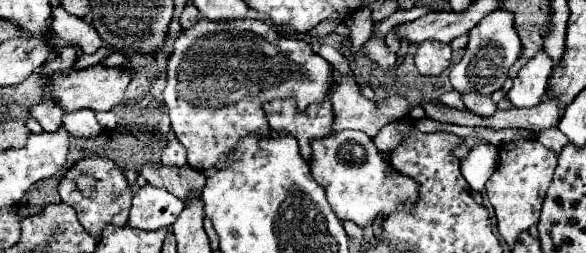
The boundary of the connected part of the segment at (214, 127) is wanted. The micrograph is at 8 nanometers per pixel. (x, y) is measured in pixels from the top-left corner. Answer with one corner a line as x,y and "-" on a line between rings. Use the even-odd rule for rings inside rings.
199,19
197,25
185,29
181,37
175,41
173,61
181,65
181,77
171,77
167,81
163,99
169,107
171,127
175,129
175,137
187,149
187,159
193,169
225,169
235,161
237,143
247,133
257,133
257,137
269,135
269,123
263,111
263,103
273,99
293,97
297,101
299,113
305,111
311,103
321,103
335,89
335,81
329,75
331,63
321,55
313,53
307,41
289,39
269,27
269,23
259,19
237,19
237,21
221,21
213,23
207,19

